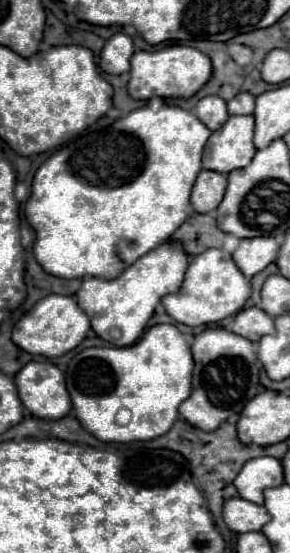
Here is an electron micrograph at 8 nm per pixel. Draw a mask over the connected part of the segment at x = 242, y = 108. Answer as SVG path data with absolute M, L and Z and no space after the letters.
M239 93L227 101L229 115L249 115L255 109L255 97L251 93Z

